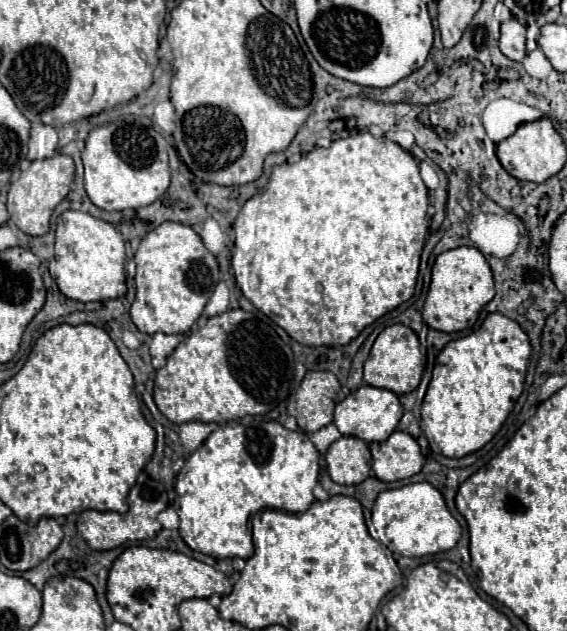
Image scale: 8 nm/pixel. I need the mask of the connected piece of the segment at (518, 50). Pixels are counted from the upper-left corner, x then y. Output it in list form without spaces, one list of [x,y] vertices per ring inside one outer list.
[[[510,18],[500,28],[500,50],[510,60],[520,62],[526,56],[526,26]]]

